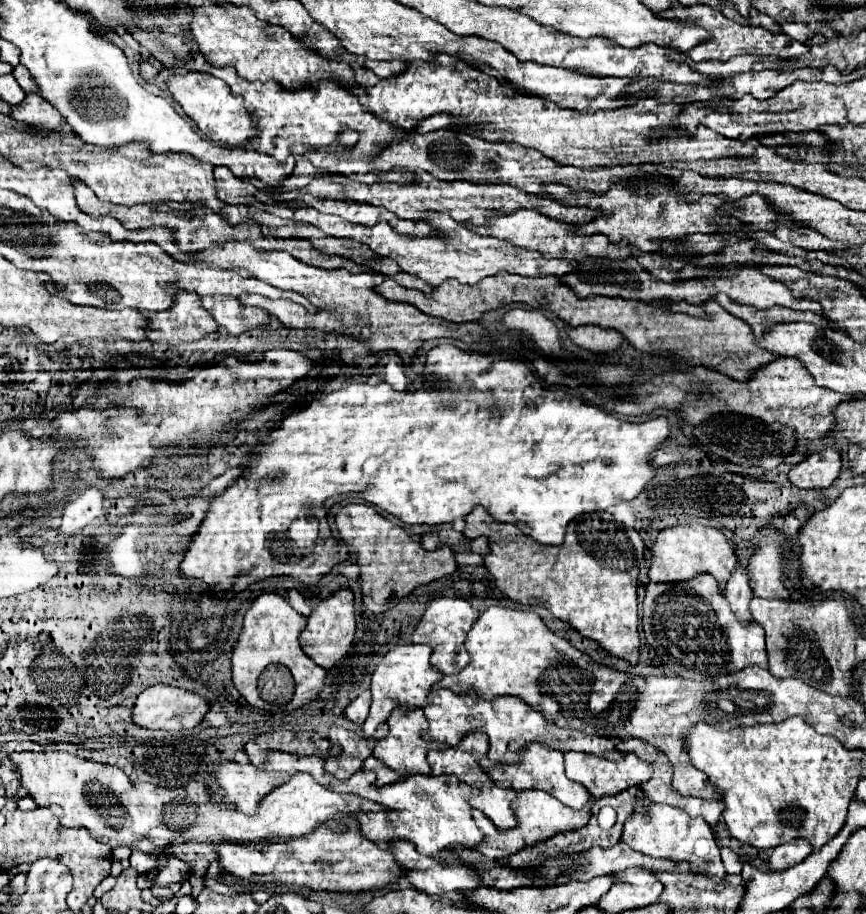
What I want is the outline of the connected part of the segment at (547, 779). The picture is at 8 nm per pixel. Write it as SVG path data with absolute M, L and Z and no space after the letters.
M531 743L525 753L521 755L523 763L521 765L503 765L503 763L491 763L489 759L481 761L481 767L485 769L485 773L489 773L489 777L497 783L503 785L505 789L513 789L515 793L525 791L525 789L541 789L549 795L553 795L557 801L561 801L563 805L571 807L571 809L583 809L585 803L591 799L591 793L587 793L587 789L583 789L583 785L571 781L565 777L565 769L563 769L563 753L557 749L551 749L549 745L541 745L541 743Z

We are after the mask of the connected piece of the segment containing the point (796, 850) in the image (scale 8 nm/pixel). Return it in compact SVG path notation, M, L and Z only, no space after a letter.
M803 839L783 843L773 849L773 855L769 857L769 869L789 869L811 855L811 851L811 845L807 845L807 841Z

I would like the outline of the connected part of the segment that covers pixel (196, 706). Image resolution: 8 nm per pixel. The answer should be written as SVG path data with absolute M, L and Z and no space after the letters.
M153 685L145 689L133 707L133 723L147 729L165 729L165 731L181 731L181 729L193 729L201 723L203 715L207 713L207 701L195 693L189 693L179 687L171 685Z

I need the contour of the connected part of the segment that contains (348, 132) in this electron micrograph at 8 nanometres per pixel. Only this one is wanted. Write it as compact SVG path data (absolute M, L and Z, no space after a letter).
M343 129L343 133L339 135L339 143L341 143L341 147L345 147L345 149L355 147L357 141L359 141L359 133L353 131L353 129Z

